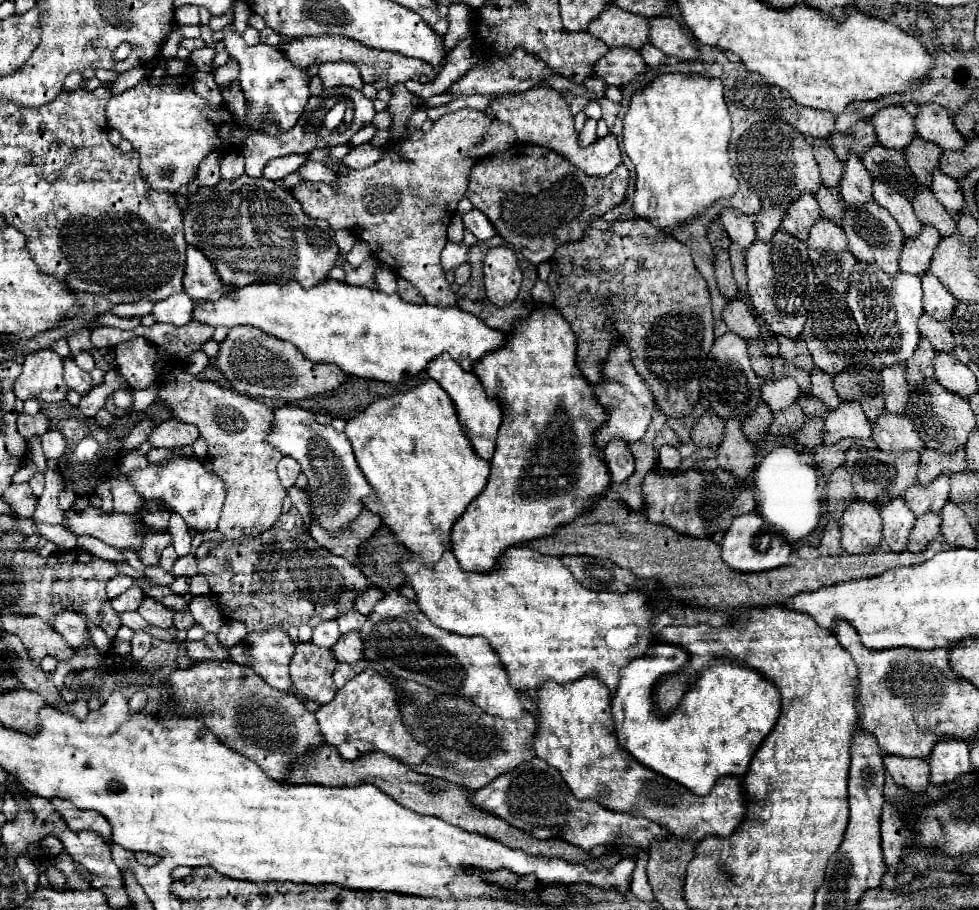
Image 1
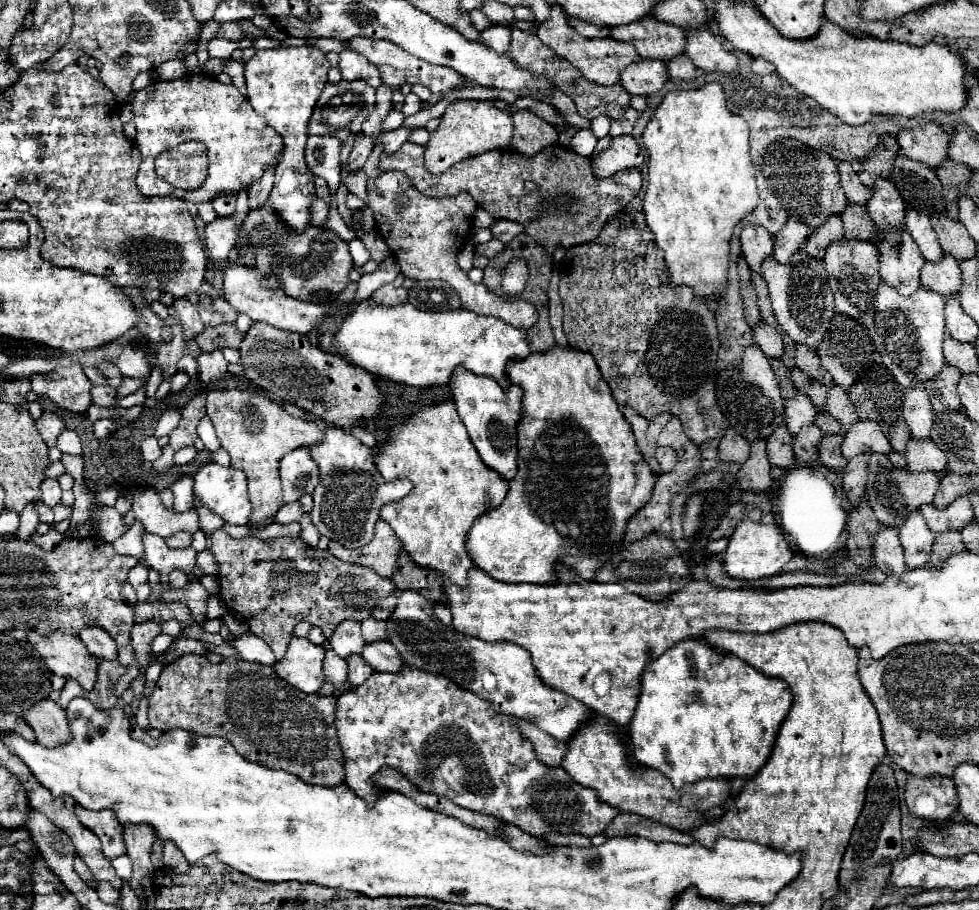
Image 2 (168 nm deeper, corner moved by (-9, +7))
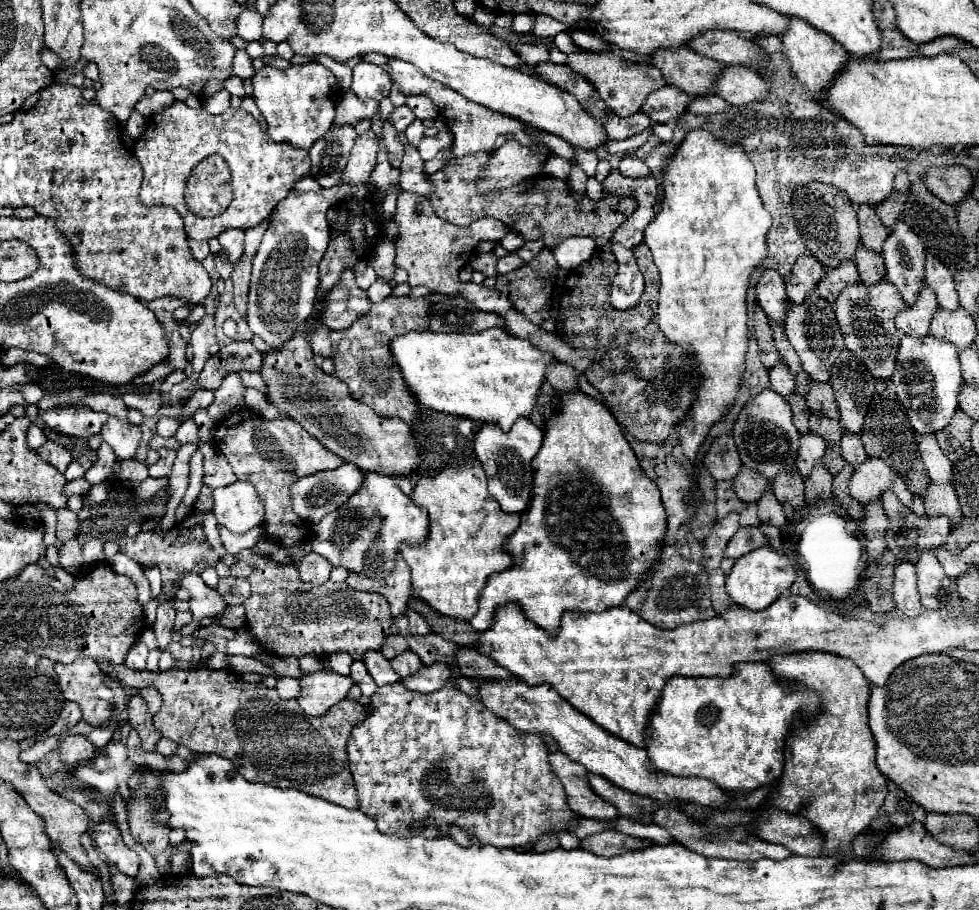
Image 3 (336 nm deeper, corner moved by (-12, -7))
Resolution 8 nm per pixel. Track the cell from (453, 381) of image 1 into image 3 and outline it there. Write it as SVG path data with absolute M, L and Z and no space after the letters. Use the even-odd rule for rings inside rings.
M518 418L510 432L496 428L496 424L482 424L474 436L474 452L488 476L488 490L500 502L504 512L524 512L532 496L532 458L542 446L542 430L528 418Z

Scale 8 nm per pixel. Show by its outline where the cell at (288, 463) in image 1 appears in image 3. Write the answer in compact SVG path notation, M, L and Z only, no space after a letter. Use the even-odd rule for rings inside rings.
M342 464L340 468L334 468L328 472L302 476L300 480L294 480L290 488L292 508L302 520L316 524L316 520L320 520L324 514L334 512L338 506L342 506L360 488L360 484L362 484L362 472L354 464Z

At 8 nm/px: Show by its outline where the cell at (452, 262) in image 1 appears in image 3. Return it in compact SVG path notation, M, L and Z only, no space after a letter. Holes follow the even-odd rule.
M510 252L508 256L504 256L504 258L498 258L498 264L496 264L496 270L498 270L498 274L508 274L508 272L512 272L512 270L516 270L516 268L520 268L524 262L514 254L514 252Z

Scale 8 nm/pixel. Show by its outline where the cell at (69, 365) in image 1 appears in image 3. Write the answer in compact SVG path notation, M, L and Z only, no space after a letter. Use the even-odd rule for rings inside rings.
M110 416L102 428L102 438L112 446L118 460L134 458L136 448L140 446L140 428L128 426L124 420Z

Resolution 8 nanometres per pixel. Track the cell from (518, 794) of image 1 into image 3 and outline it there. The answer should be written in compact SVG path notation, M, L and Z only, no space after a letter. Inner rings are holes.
M448 682L446 686L442 686L440 690L436 692L430 692L430 694L422 694L422 692L412 692L412 690L406 690L402 684L388 684L388 686L382 686L374 692L374 696L370 696L370 702L366 706L368 714L366 718L356 724L356 728L352 728L350 732L350 738L348 738L348 762L350 762L350 770L352 770L352 776L354 776L354 784L356 784L356 792L358 792L358 798L360 798L360 810L366 814L366 816L372 816L378 824L378 830L384 832L384 834L398 834L398 836L406 836L408 832L408 826L416 820L424 820L428 826L434 826L436 832L440 834L450 834L456 838L456 842L460 844L468 844L464 832L472 832L476 834L482 844L492 844L492 846L498 846L498 848L520 848L528 842L536 842L538 838L542 838L544 834L560 834L560 832L570 832L570 822L578 820L580 816L576 812L572 812L568 808L568 804L564 802L564 788L560 786L558 782L558 776L550 770L550 764L548 764L548 748L546 744L542 742L540 736L536 734L522 734L518 732L508 720L492 714L490 710L486 710L486 706L476 698L476 696L468 696L464 694L462 690L458 690L458 686L454 686L452 682Z

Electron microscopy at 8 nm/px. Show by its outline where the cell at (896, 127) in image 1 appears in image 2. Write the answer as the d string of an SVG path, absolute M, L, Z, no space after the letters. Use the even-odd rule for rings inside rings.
M927 122L915 128L915 132L899 132L897 142L901 146L903 156L923 162L929 168L937 170L943 164L943 160L947 160L951 136L941 126Z

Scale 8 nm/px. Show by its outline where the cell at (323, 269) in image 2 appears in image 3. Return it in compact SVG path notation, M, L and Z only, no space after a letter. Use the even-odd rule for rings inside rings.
M344 270L340 282L332 288L332 292L324 298L320 322L328 324L332 330L348 328L356 318L364 316L370 310L372 302L366 292L360 290L354 282L354 272Z

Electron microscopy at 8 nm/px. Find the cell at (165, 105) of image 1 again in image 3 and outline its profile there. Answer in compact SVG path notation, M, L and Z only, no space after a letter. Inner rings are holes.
M176 100L172 106L164 108L158 114L152 114L148 118L148 126L144 130L144 134L136 140L134 146L134 154L140 160L142 168L144 168L144 182L140 188L140 202L144 206L172 206L176 208L182 218L184 218L184 226L186 226L186 234L194 240L208 240L208 238L216 238L222 230L226 228L252 228L256 224L260 224L262 220L266 220L270 216L270 212L274 210L274 206L294 188L294 182L302 176L306 176L310 172L310 158L306 150L298 150L286 142L272 142L270 136L260 128L258 120L244 112L242 108L228 108L222 114L208 114L204 108L190 108L186 102ZM208 154L222 154L222 158L226 160L226 164L230 166L230 174L232 174L232 188L234 188L234 198L230 202L230 206L214 218L198 218L192 212L188 212L186 202L184 202L184 180L188 176L188 172L200 162L204 160L204 156Z

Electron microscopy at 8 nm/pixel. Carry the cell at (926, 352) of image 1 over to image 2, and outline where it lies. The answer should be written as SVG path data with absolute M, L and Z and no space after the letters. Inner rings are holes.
M945 364L941 378L937 378L937 382L929 382L929 386L925 390L931 398L933 414L963 410L963 406L959 402L959 394L957 394L959 378L961 378L961 374L957 374L957 370L953 370L953 366Z

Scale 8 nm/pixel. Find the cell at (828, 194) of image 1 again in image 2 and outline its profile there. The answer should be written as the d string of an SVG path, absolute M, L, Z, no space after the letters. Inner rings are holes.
M849 204L845 208L845 214L841 214L841 220L843 220L843 228L845 228L845 238L875 242L877 236L875 236L873 220L869 218L869 214L863 206Z

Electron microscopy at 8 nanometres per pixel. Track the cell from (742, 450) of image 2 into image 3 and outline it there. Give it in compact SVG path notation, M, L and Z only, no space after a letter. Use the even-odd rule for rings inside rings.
M742 464L742 468L740 468L740 472L734 476L732 484L734 484L734 492L736 492L738 498L744 500L744 502L756 502L756 500L762 496L762 492L770 486L768 480L764 480L764 476L760 478L758 472L752 472L752 470L750 470L748 466L744 466L744 464Z

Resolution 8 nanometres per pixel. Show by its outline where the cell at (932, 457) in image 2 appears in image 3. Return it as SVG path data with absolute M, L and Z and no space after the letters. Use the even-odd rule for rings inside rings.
M932 484L928 486L924 494L924 504L926 504L926 514L936 516L936 514L946 514L950 516L952 522L960 522L960 504L958 496L954 492L952 484Z

